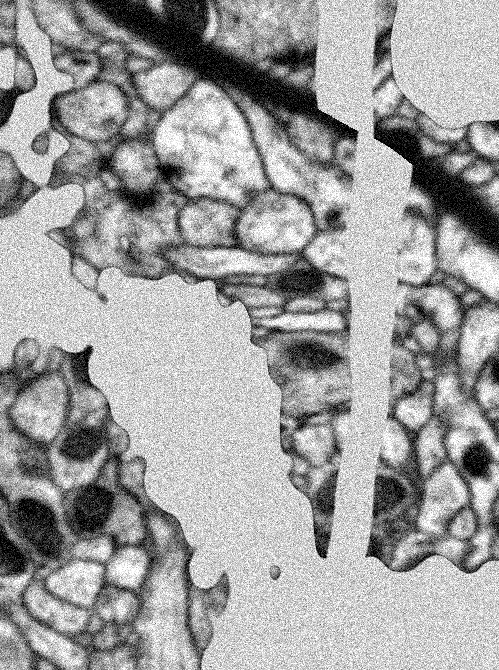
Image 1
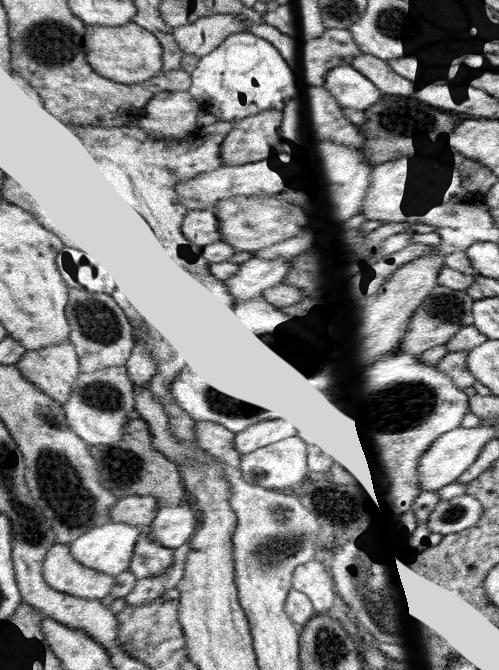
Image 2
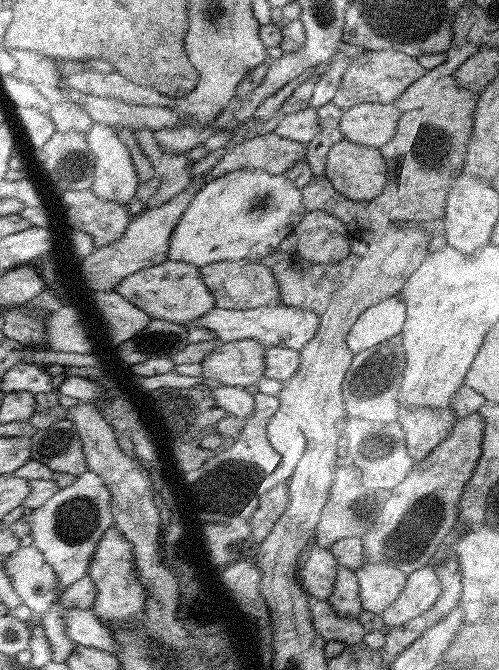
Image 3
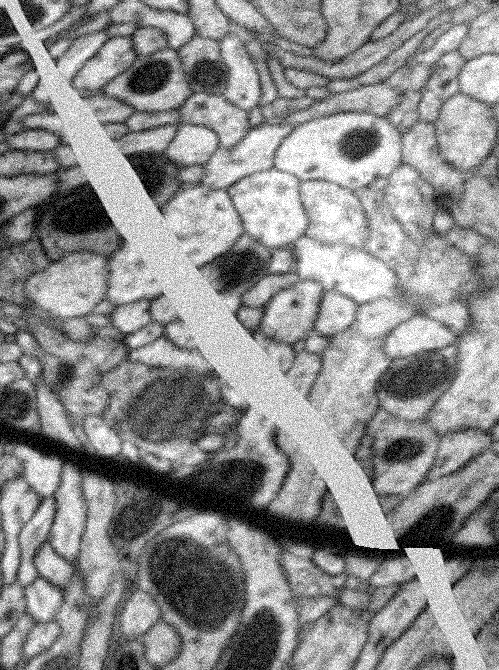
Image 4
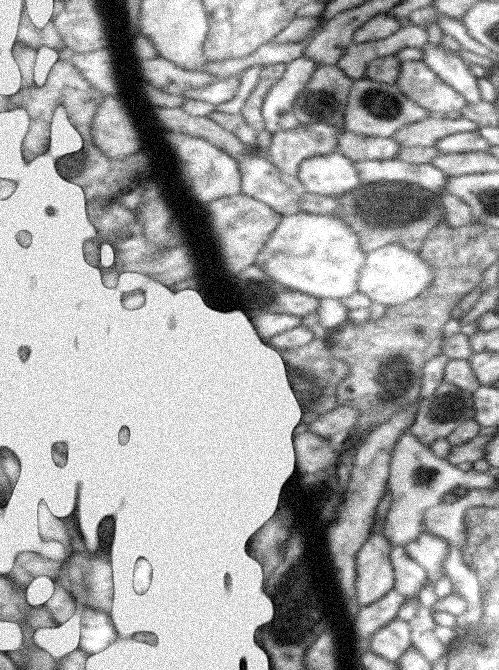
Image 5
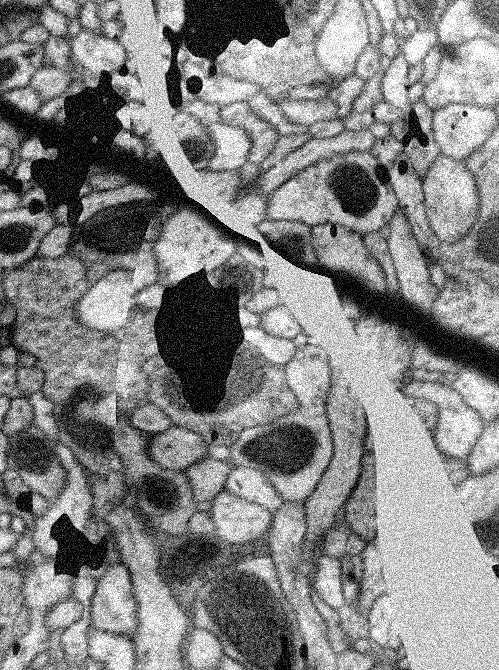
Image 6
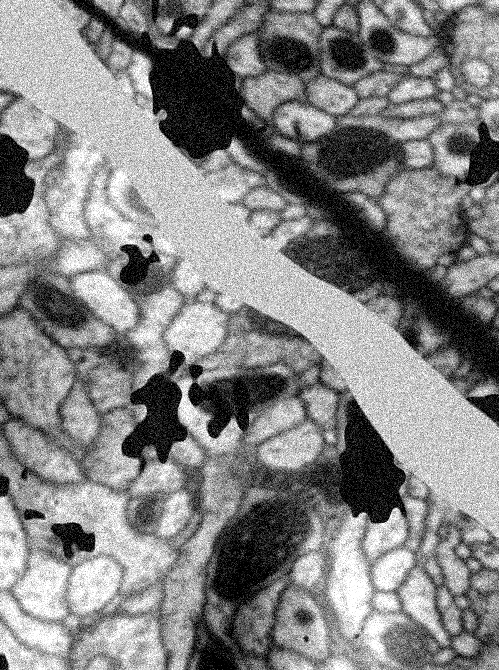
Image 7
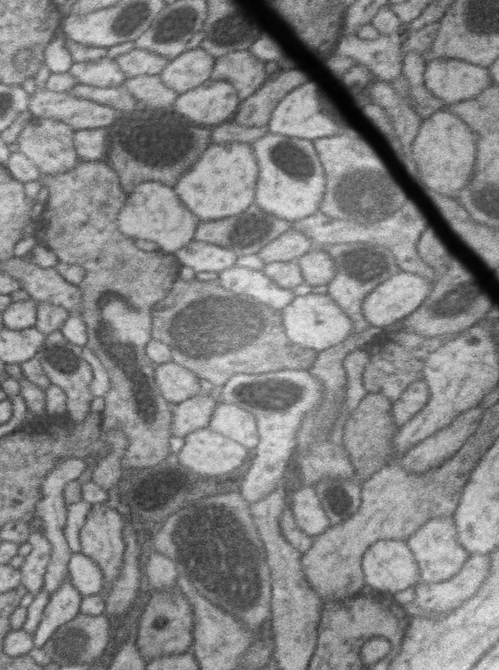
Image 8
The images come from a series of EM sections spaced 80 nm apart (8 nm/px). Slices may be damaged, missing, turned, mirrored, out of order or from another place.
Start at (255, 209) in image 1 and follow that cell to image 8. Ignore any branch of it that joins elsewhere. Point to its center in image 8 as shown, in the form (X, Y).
(290, 184)

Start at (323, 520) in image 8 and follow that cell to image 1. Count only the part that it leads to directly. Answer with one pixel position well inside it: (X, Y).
(128, 566)

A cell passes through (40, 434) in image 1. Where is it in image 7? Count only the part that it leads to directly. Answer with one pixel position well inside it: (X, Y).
(33, 449)

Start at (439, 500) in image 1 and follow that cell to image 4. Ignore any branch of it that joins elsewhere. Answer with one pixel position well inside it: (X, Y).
(71, 513)

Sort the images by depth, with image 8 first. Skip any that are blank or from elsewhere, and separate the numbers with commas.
8, 7, 6, 5, 4, 3, 2, 1

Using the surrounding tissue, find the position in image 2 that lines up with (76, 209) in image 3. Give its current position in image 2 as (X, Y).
(338, 46)

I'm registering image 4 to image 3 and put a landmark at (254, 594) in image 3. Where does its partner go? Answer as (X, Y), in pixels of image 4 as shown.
(230, 544)

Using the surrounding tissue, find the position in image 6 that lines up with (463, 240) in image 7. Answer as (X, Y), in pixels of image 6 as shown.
(8, 343)

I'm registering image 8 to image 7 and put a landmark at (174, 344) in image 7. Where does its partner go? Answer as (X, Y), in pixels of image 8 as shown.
(332, 334)

